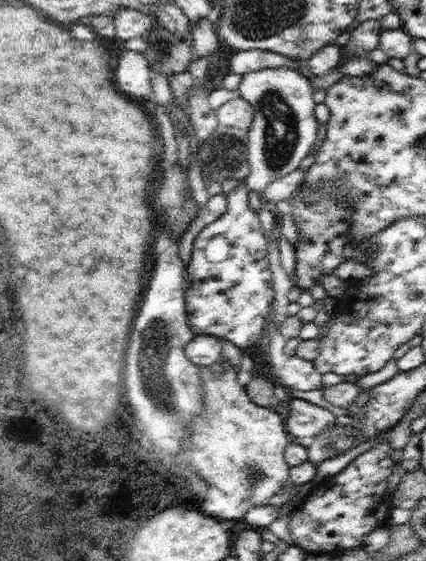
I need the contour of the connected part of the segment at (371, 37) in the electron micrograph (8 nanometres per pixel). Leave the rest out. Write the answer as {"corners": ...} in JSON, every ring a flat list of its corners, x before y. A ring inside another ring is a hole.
{"corners":[[371,19,371,21,363,21,361,25,357,25,355,31,351,31,347,45,341,47,341,61,337,65,337,71,351,59,369,59,369,53,373,49,379,49,379,33,383,31,383,27,379,25,381,19]]}

